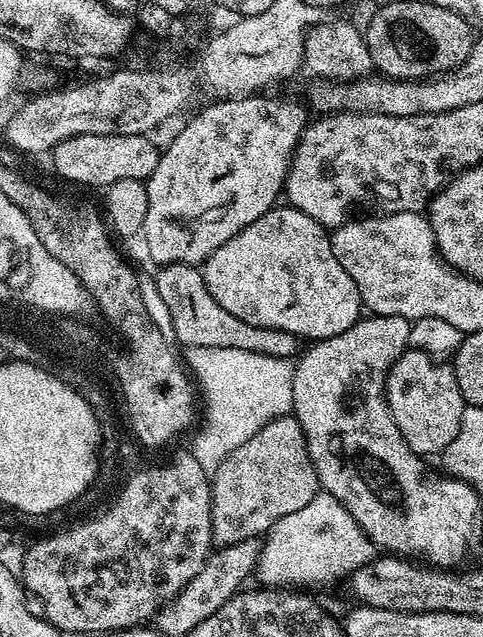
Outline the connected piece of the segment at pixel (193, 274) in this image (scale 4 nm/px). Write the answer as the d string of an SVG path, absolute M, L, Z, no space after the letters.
M163 265L157 270L158 278L154 285L158 288L158 297L170 316L169 332L174 332L173 340L182 347L232 347L236 351L252 351L258 355L268 355L276 359L290 361L300 353L300 338L295 333L280 331L272 327L252 327L244 319L236 319L208 291L205 272L197 265Z

